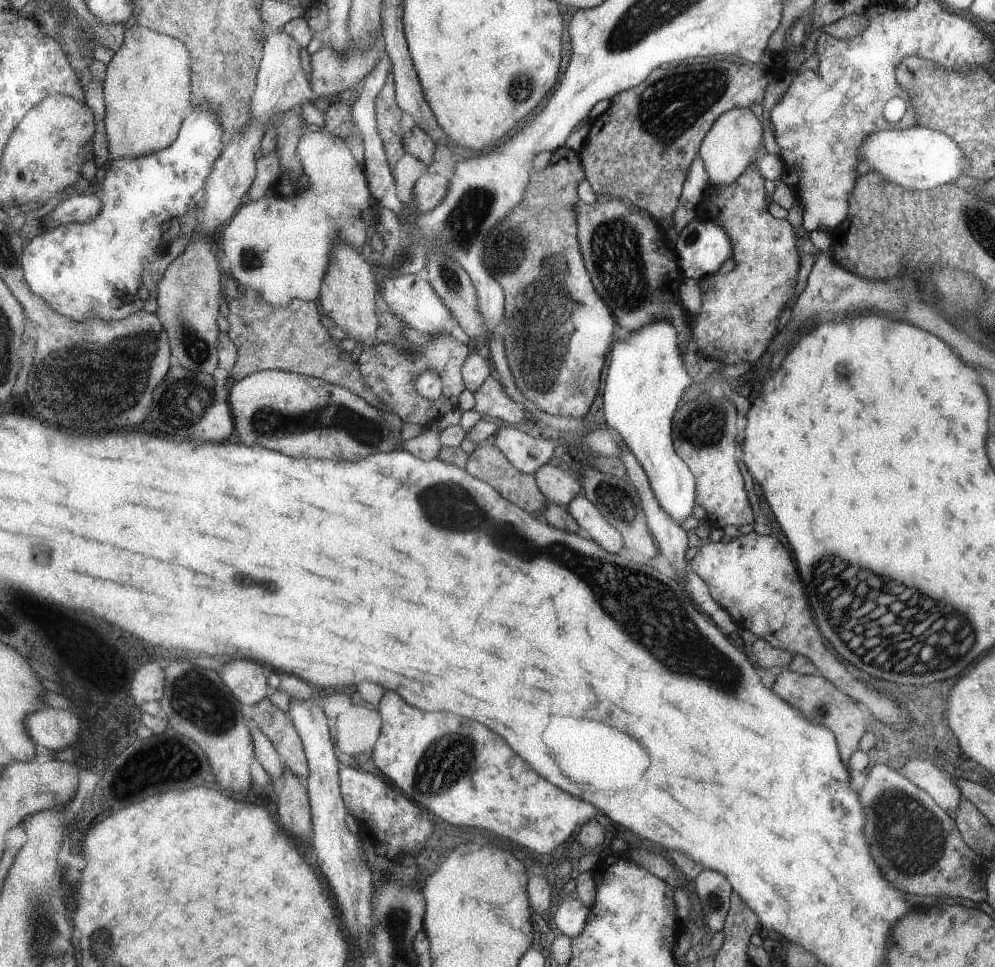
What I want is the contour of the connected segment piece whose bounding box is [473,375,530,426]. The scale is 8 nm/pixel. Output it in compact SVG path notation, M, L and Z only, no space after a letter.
M491 375L473 395L475 398L473 410L482 416L492 416L498 418L499 422L508 422L514 426L530 418L525 406L515 403L506 393L502 381L496 380Z

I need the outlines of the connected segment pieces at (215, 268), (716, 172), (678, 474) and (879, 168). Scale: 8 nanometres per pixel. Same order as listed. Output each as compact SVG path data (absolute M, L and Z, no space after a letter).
M194 236L180 256L166 268L163 277L158 281L154 296L158 304L155 314L169 334L174 364L180 364L197 373L212 375L219 366L216 320L224 291L220 282L220 264L208 241Z
M736 107L722 114L699 148L709 176L708 186L730 185L748 165L758 162L756 158L760 159L760 150L764 150L764 138L768 138L768 134L764 134L764 122L760 122L751 109Z
M668 319L620 334L609 358L602 403L607 427L617 431L639 460L660 506L681 524L696 506L697 480L688 462L672 446L678 400L692 382L680 349L678 331Z
M920 126L872 133L863 142L859 156L863 170L879 172L888 182L917 191L948 184L964 175L971 165L955 139L936 129Z

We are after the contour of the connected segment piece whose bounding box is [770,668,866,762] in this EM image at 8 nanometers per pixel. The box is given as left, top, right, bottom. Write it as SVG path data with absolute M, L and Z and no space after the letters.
M788 668L776 677L775 683L770 688L780 695L780 698L802 711L808 719L834 732L844 762L848 762L850 756L858 750L858 742L866 732L866 718L854 699L840 692L833 682L822 676L801 675Z

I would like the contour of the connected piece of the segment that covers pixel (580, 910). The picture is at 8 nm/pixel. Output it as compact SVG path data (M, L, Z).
M567 899L554 914L554 924L571 939L579 937L587 926L587 918L591 909L580 899Z

